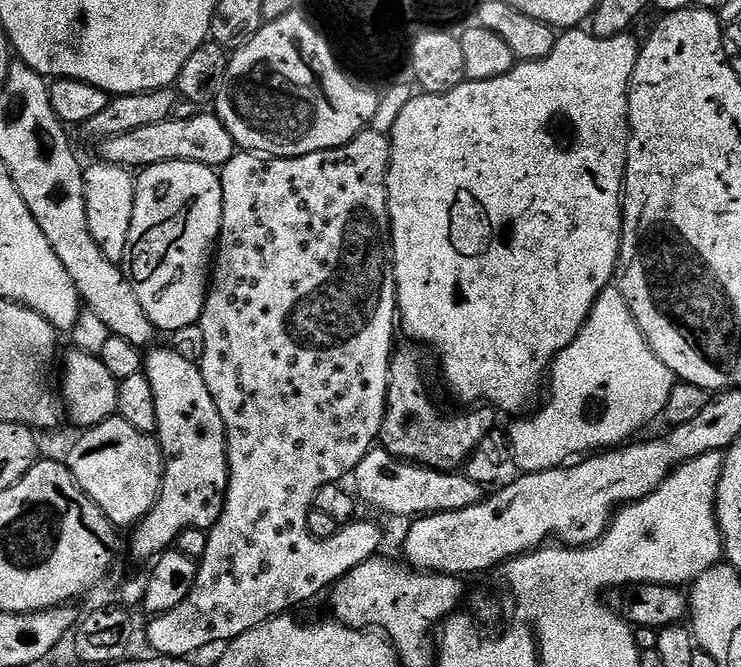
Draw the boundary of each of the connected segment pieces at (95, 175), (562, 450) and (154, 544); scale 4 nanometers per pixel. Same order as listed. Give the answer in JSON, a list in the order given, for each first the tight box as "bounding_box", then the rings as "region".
[{"bounding_box":[84,162,136,262],"region":[[[99,162],[100,164],[88,164],[84,169],[84,189],[86,190],[86,218],[90,222],[90,234],[94,234],[94,242],[113,262],[120,262],[128,254],[128,235],[130,234],[130,222],[134,218],[134,198],[136,197],[136,176],[127,168],[118,164]]]},{"bounding_box":[508,286,677,473],"region":[[[609,286],[594,302],[578,338],[574,338],[574,342],[570,342],[570,346],[566,346],[566,350],[552,361],[550,383],[547,385],[548,401],[541,406],[540,412],[533,416],[521,415],[516,418],[521,420],[509,426],[508,448],[512,451],[512,460],[520,467],[521,473],[545,472],[567,465],[573,458],[623,445],[655,416],[663,417],[666,398],[670,398],[670,390],[674,390],[677,382],[666,362],[654,354],[619,287]]]},{"bounding_box":[136,347,228,562],"region":[[[153,347],[146,356],[146,375],[150,386],[154,386],[154,406],[158,406],[155,435],[160,441],[160,449],[163,450],[165,459],[160,497],[140,521],[140,533],[136,536],[136,552],[142,559],[148,560],[147,562],[155,561],[161,552],[169,551],[179,535],[188,528],[213,528],[224,509],[228,489],[228,439],[224,436],[222,414],[218,414],[218,406],[214,406],[210,390],[206,390],[200,365],[193,357],[191,360],[172,348],[160,347]]]}]

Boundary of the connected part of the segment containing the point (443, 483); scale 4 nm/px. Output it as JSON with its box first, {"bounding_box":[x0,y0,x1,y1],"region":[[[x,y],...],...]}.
{"bounding_box":[355,446,486,518],"region":[[[383,446],[373,447],[365,454],[355,468],[355,478],[355,495],[363,503],[365,500],[370,507],[377,508],[378,511],[385,512],[388,516],[419,518],[433,512],[462,510],[466,506],[474,506],[486,495],[485,485],[470,482],[470,478],[460,472],[439,472],[423,468],[420,464],[398,460]]]}

